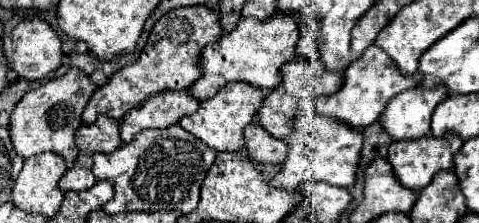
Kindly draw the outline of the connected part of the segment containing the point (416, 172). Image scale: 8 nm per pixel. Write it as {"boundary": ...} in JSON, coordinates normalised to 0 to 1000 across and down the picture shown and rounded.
{"boundary":[[[885,610],[877,628],[818,637],[810,664],[810,726],[818,735],[827,807],[843,825],[843,843],[881,852],[885,834],[898,825],[910,771],[948,753],[948,691],[960,673],[960,655],[965,628],[952,628],[952,610],[927,610],[927,628],[902,628],[902,610]]]}

